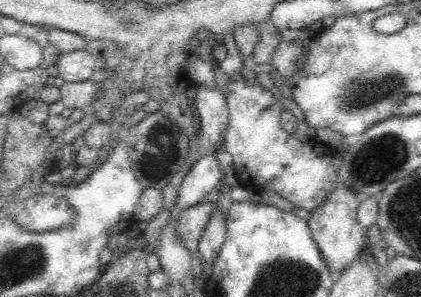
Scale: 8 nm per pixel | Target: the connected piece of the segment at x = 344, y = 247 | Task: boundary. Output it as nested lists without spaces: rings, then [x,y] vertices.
[[[338,181],[337,189],[326,197],[326,202],[318,210],[306,215],[312,239],[321,253],[326,267],[332,273],[341,274],[346,267],[350,267],[354,261],[361,259],[360,251],[364,246],[366,229],[362,228],[357,221],[360,199],[361,196],[358,195],[358,192],[346,188]]]

